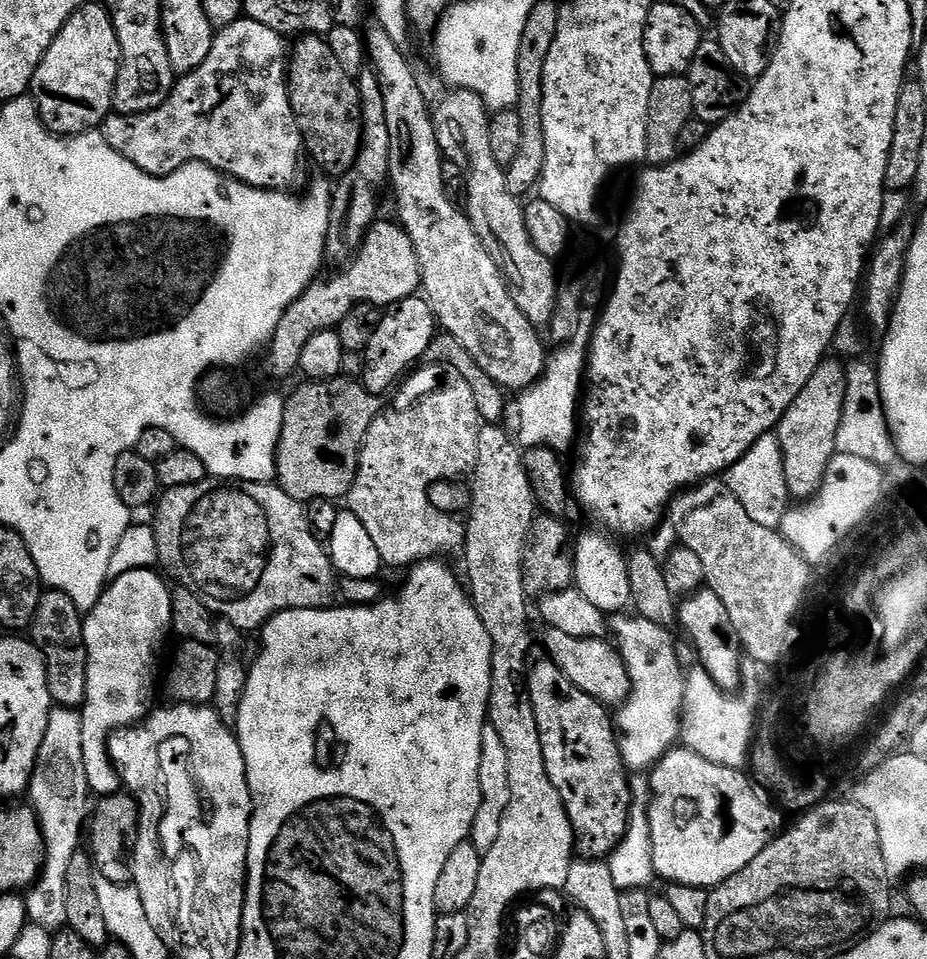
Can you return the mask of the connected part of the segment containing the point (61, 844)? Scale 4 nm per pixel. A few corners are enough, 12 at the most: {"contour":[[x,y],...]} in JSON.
{"contour":[[53,707],[27,799],[44,867],[27,923],[67,925],[66,873],[90,816],[82,718]]}

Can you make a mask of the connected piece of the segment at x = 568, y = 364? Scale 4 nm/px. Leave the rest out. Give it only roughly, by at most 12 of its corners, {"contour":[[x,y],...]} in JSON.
{"contour":[[564,342],[520,396],[521,449],[576,440],[586,352]]}

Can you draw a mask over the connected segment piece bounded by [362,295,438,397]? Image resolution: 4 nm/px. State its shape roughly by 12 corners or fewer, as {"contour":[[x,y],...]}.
{"contour":[[419,295],[391,305],[364,351],[378,397],[427,357],[436,315]]}

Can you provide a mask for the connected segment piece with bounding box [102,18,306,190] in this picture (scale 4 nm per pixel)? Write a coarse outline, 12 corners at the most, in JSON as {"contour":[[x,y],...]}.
{"contour":[[238,19],[102,135],[151,176],[305,187],[285,37]]}

